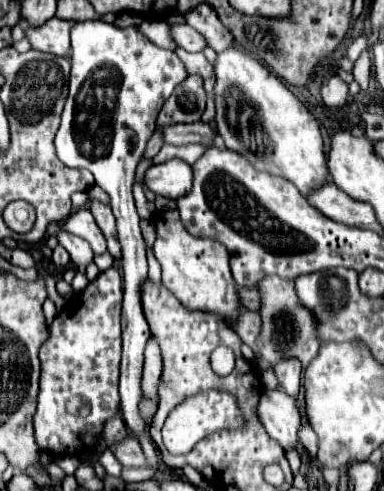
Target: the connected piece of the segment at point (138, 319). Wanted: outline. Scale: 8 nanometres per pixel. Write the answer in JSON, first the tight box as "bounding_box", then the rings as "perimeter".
{"bounding_box":[55,21,187,473],"perimeter":[[[83,21],[71,29],[71,49],[69,97],[55,135],[55,147],[67,167],[87,167],[95,177],[95,185],[105,185],[117,229],[123,231],[123,361],[119,383],[123,421],[143,445],[147,467],[161,473],[161,459],[139,415],[143,349],[149,339],[149,325],[141,307],[141,283],[147,281],[147,247],[141,237],[131,187],[147,141],[155,131],[157,115],[165,99],[187,77],[187,71],[175,51],[153,45],[137,27],[121,29],[103,21]]]}

